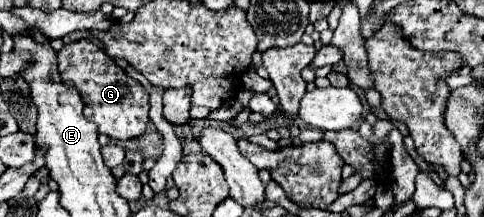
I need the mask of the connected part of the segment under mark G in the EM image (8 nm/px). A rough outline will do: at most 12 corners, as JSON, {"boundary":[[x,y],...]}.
{"boundary":[[79,39],[59,53],[85,117],[113,141],[145,133],[149,95]]}

